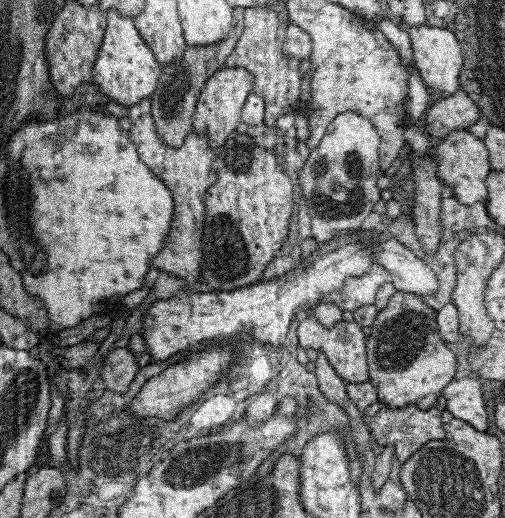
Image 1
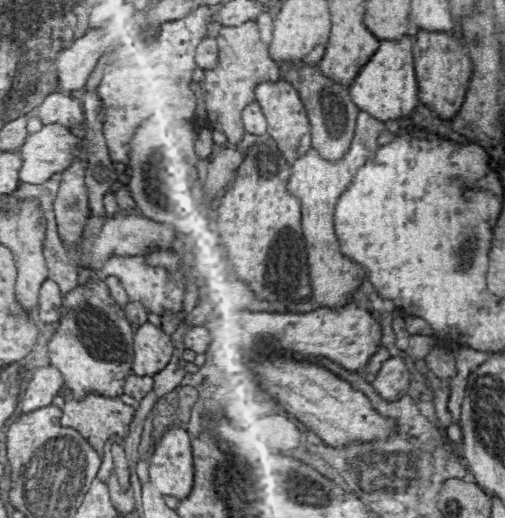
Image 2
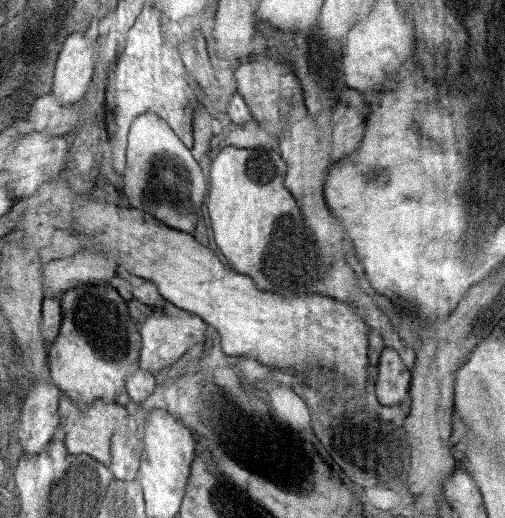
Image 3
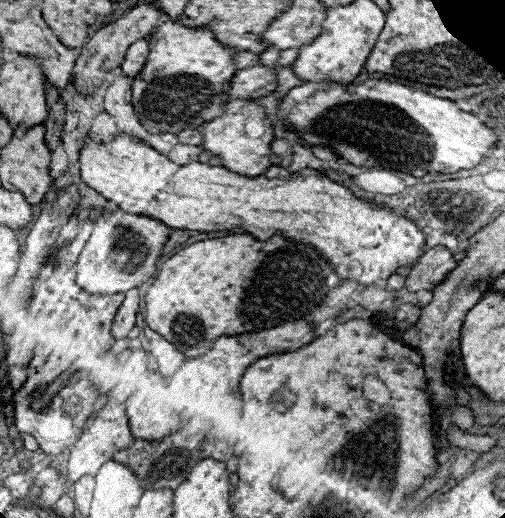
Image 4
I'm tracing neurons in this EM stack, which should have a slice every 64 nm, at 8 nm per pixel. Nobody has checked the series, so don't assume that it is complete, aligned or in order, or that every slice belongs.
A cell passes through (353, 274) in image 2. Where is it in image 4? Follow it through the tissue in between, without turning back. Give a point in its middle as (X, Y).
(206, 386)

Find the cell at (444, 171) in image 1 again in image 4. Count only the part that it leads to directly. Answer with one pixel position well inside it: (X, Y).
(25, 161)

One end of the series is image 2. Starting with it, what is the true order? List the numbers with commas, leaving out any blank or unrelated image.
2, 1, 3, 4

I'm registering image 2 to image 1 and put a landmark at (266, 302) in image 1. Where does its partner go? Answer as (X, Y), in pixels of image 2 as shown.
(242, 325)

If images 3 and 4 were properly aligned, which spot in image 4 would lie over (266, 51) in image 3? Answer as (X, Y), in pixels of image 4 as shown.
(135, 433)

